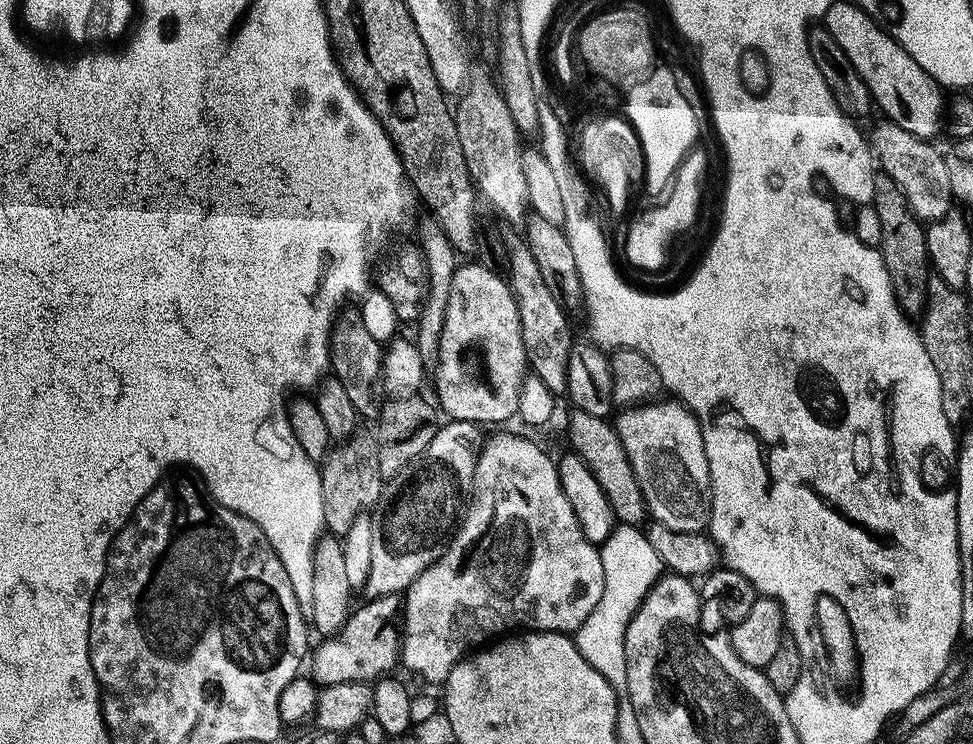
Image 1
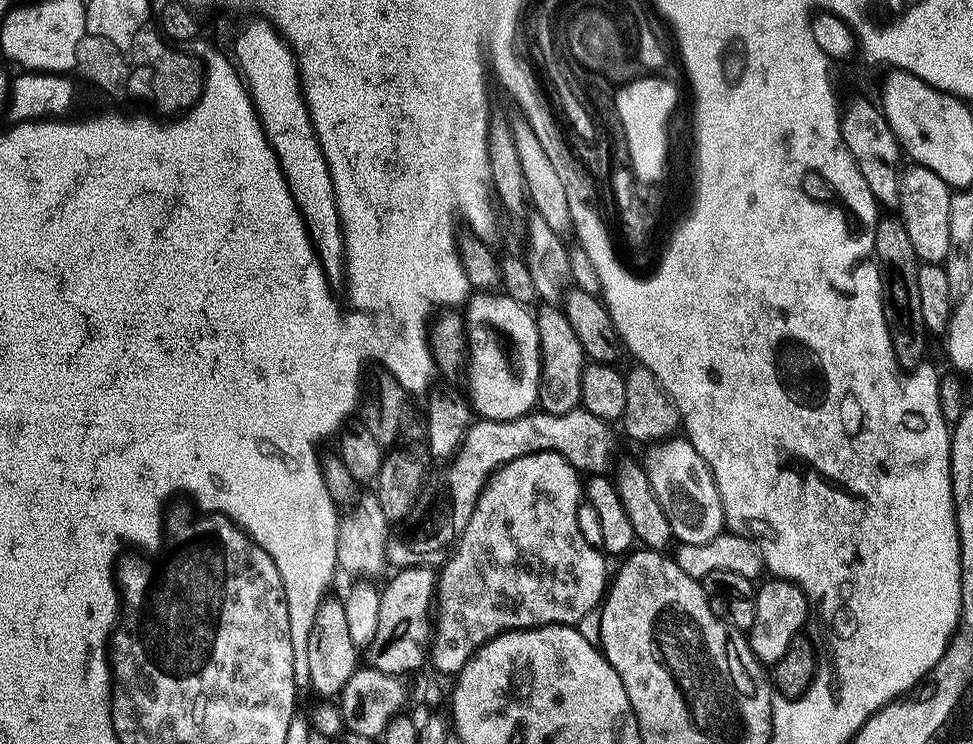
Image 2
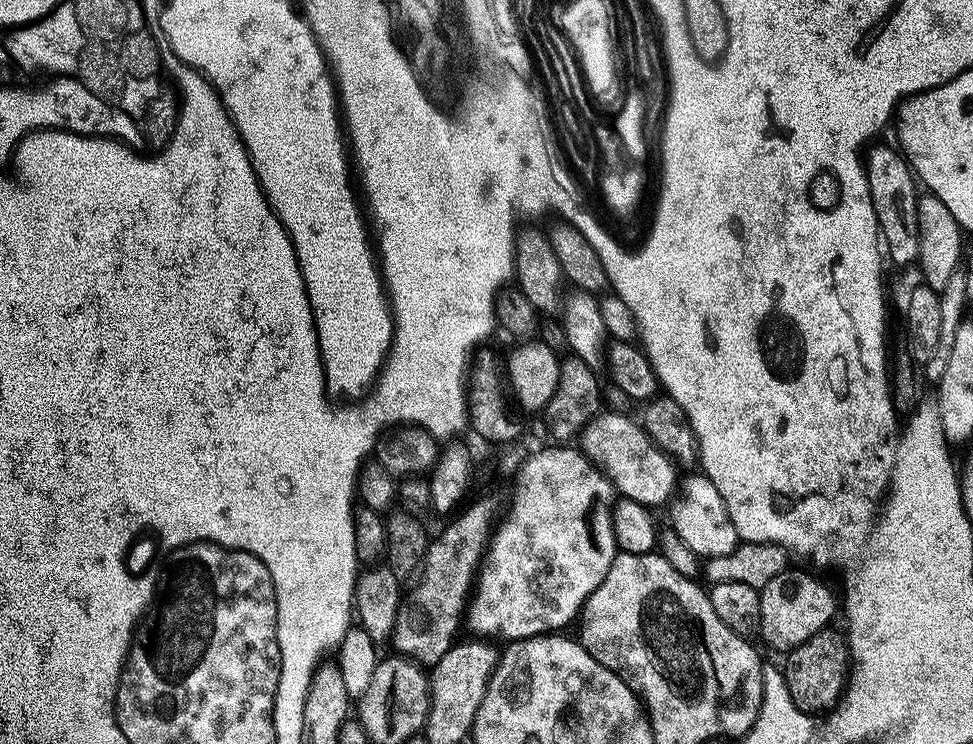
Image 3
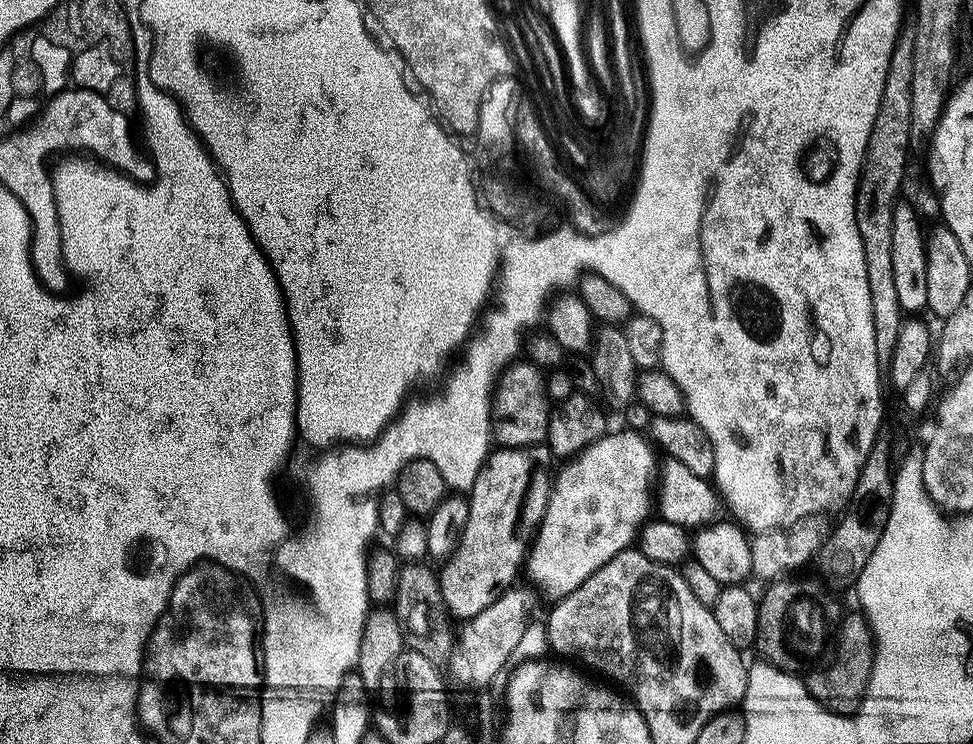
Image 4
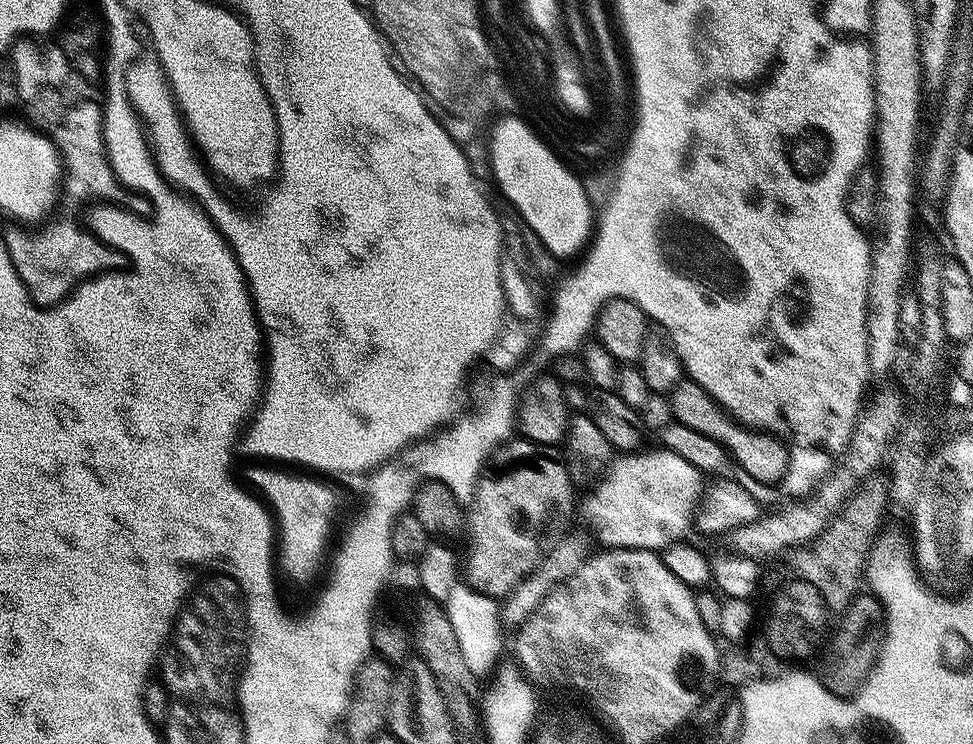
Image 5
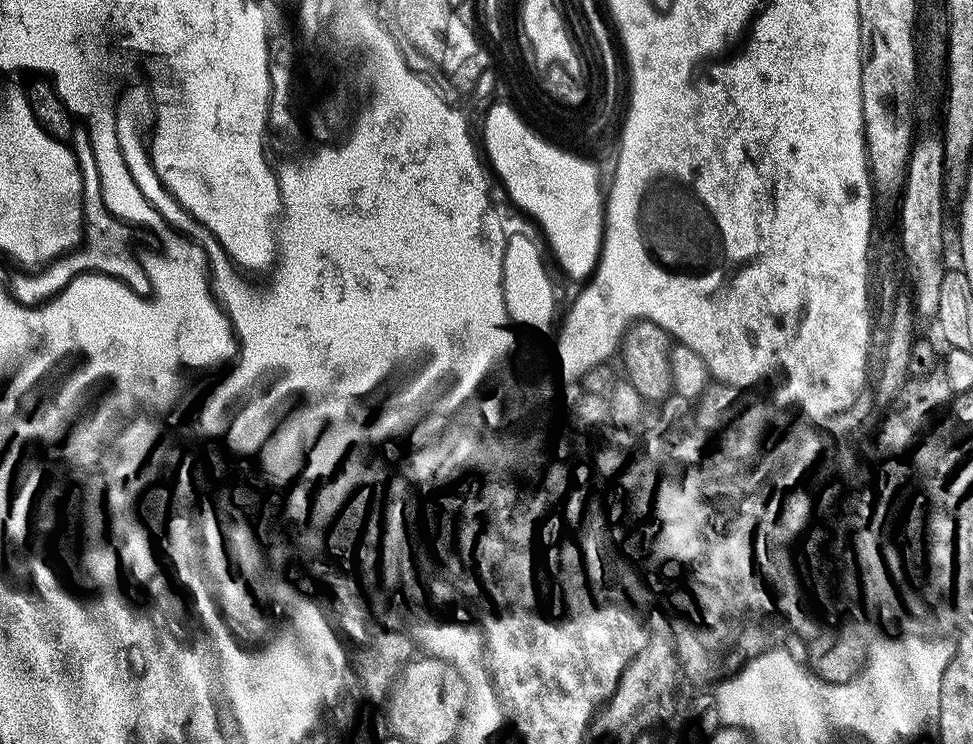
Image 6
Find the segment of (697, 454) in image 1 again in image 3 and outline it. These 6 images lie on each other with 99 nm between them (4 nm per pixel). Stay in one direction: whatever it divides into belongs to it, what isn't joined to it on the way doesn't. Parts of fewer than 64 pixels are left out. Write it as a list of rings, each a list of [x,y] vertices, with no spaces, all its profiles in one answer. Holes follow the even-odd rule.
[[[697,474],[690,477],[685,484],[683,481],[682,495],[671,505],[671,508],[671,531],[676,532],[678,538],[682,538],[682,542],[686,542],[686,546],[690,546],[690,550],[694,550],[694,554],[700,556],[701,561],[726,558],[734,554],[742,544],[738,530],[726,510],[726,502],[722,494],[718,494],[718,486],[714,486],[714,482],[710,482],[708,476]]]

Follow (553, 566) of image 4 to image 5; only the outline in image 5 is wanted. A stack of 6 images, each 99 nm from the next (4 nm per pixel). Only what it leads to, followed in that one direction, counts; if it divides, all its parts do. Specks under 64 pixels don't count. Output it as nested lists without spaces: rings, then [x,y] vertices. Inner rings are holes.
[[[641,450],[635,454],[617,455],[604,479],[585,495],[588,497],[584,500],[584,520],[600,535],[605,549],[641,548],[644,552],[660,554],[672,545],[681,543],[687,537],[684,535],[693,531],[698,509],[706,495],[706,477],[690,466],[690,462],[678,458],[678,454],[659,451]]]

